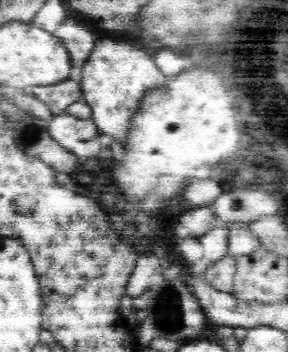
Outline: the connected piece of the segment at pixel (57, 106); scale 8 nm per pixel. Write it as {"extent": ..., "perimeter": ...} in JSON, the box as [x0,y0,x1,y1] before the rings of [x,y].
{"extent":[32,79,83,116],"perimeter":[[[72,79],[56,85],[36,85],[32,87],[32,94],[46,102],[54,116],[64,113],[71,103],[83,99],[81,86]]]}

